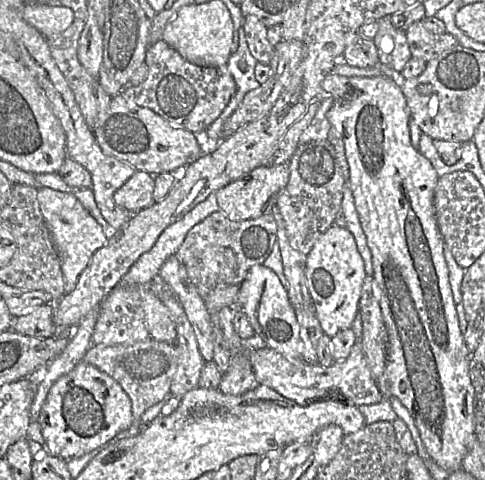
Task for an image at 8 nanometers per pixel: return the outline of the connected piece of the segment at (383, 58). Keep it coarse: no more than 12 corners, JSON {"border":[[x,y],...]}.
{"border":[[389,17],[372,41],[379,62],[401,72],[412,57],[406,31]]}

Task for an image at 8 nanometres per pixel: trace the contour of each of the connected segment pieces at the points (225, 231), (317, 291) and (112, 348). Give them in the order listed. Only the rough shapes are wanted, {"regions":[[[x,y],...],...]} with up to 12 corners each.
{"regions":[[[217,211],[175,256],[203,298],[239,285],[277,242],[272,214]],[[333,224],[306,255],[324,334],[351,328],[366,277],[353,234]],[[92,344],[82,360],[131,399],[134,423],[170,395],[176,345]]]}

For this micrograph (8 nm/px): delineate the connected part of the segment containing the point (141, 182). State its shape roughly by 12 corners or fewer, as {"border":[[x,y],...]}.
{"border":[[140,170],[114,193],[132,214],[155,203],[154,176]]}

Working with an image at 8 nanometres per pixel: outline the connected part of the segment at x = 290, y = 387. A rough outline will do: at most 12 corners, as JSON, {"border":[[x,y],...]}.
{"border":[[359,339],[328,367],[250,350],[259,384],[301,405],[383,398]]}

